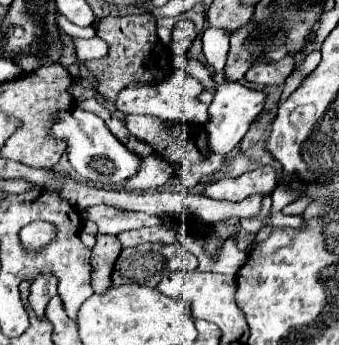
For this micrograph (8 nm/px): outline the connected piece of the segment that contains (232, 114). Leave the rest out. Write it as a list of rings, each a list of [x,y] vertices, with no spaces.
[[[187,60],[187,72],[197,78],[203,88],[213,90],[213,102],[209,104],[209,114],[211,114],[211,122],[205,126],[207,128],[207,136],[209,136],[209,146],[213,152],[219,154],[229,154],[245,136],[245,132],[249,130],[249,124],[261,114],[263,106],[265,106],[265,98],[267,94],[263,90],[255,90],[255,88],[247,88],[235,82],[227,82],[227,84],[217,84],[211,76],[211,72],[207,70],[207,66],[199,60]]]

